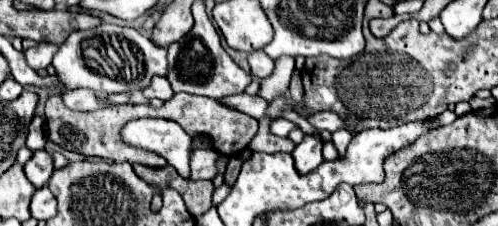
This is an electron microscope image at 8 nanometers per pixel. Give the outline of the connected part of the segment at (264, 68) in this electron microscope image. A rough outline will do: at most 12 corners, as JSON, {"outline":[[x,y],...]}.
{"outline":[[263,51],[249,55],[251,73],[265,79],[275,71],[275,61]]}

